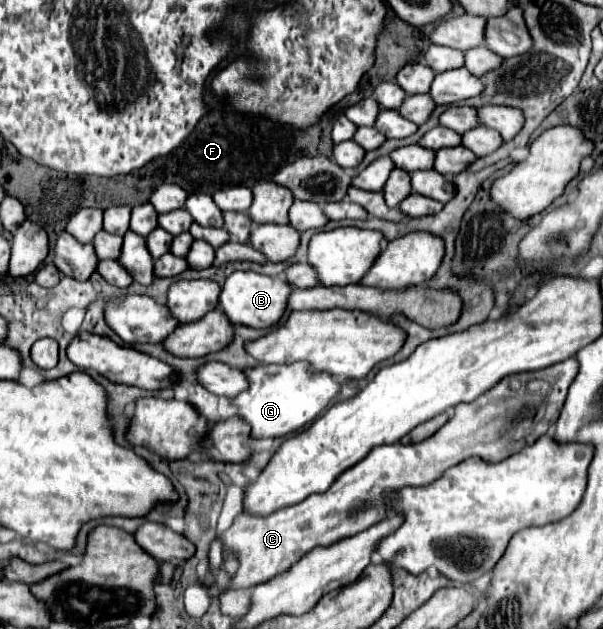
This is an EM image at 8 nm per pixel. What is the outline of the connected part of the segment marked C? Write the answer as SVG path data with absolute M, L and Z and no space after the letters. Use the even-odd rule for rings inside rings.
M563 362L535 372L511 374L477 400L469 404L457 404L455 416L431 438L409 446L395 442L373 448L359 464L343 472L327 492L313 494L299 504L271 512L271 516L243 516L241 512L233 526L221 536L223 560L227 558L227 548L237 552L241 562L239 572L235 578L229 578L223 570L223 564L219 568L211 568L213 582L209 586L217 590L239 590L267 582L289 570L315 546L329 546L383 520L383 512L387 512L387 500L383 500L383 492L399 492L399 488L405 486L431 484L443 476L447 468L457 466L473 456L479 456L487 462L501 462L507 456L513 456L543 436L559 418L567 398L563 392L565 386L569 386L569 376L563 372ZM371 502L375 504L371 512L363 512L363 516L347 516L351 508Z

